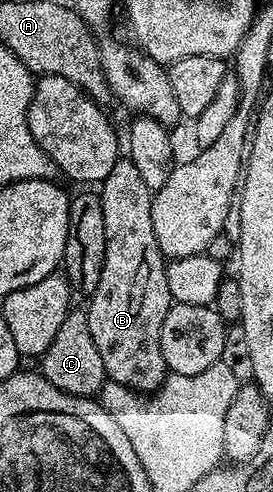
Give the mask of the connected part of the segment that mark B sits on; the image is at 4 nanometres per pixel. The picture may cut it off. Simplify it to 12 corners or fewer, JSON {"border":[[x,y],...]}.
{"border":[[129,157],[98,196],[101,281],[85,307],[110,382],[169,374],[173,300],[153,192]]}

